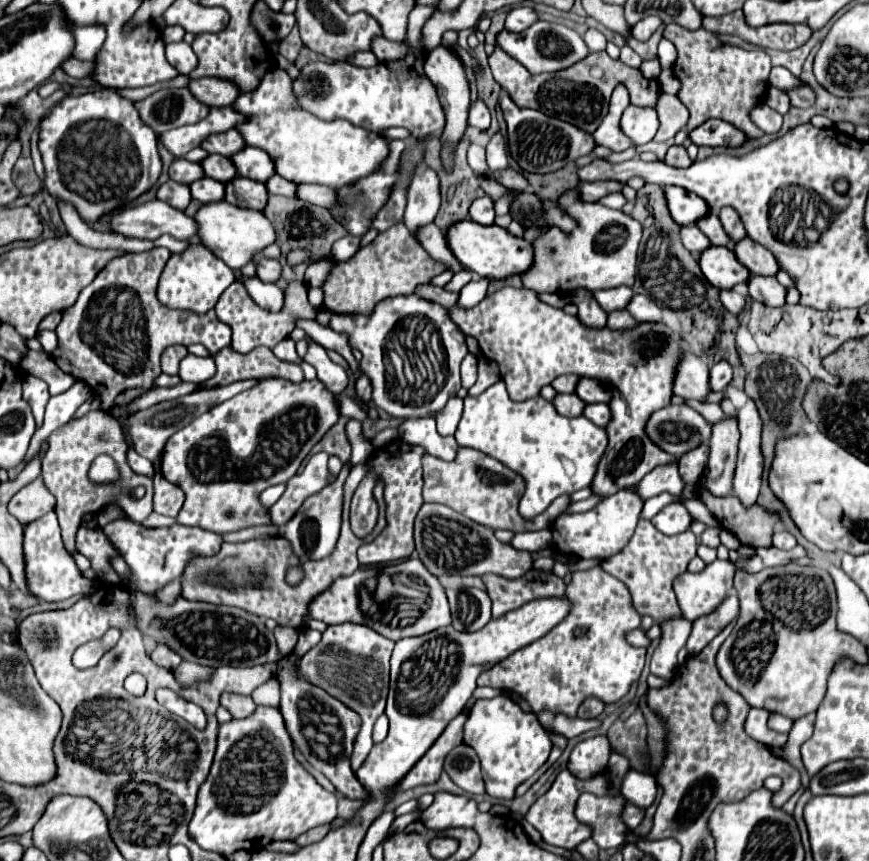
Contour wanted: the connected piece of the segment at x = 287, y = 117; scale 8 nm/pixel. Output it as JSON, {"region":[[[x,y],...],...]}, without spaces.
{"region":[[[285,70],[267,72],[257,90],[237,96],[233,108],[245,116],[245,122],[237,126],[245,144],[265,150],[275,164],[275,172],[295,184],[309,182],[329,188],[353,184],[375,172],[389,154],[387,140],[381,134],[355,128],[347,124],[347,120],[319,120],[315,114],[299,108],[293,92],[293,78]]]}

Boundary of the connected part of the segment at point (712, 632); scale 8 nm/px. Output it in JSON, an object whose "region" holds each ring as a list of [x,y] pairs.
{"region":[[[733,594],[727,596],[727,600],[723,600],[723,604],[715,608],[715,612],[695,620],[685,646],[689,654],[699,654],[737,614],[739,614],[739,600]]]}

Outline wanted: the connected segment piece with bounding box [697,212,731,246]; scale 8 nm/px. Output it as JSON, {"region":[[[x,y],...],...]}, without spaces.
{"region":[[[709,212],[703,220],[697,222],[697,228],[711,240],[713,246],[731,246],[731,240],[729,240],[729,236],[725,234],[725,230],[723,230],[717,214]]]}

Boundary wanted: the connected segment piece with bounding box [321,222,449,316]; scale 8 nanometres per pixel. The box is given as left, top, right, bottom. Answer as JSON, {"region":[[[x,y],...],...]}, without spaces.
{"region":[[[403,222],[393,224],[389,230],[381,232],[371,244],[363,246],[351,260],[341,262],[329,254],[325,254],[333,262],[325,282],[321,284],[323,290],[323,310],[333,314],[363,314],[369,316],[385,298],[413,294],[419,284],[429,284],[431,278],[449,270],[443,262],[431,258],[421,244],[407,232]]]}

